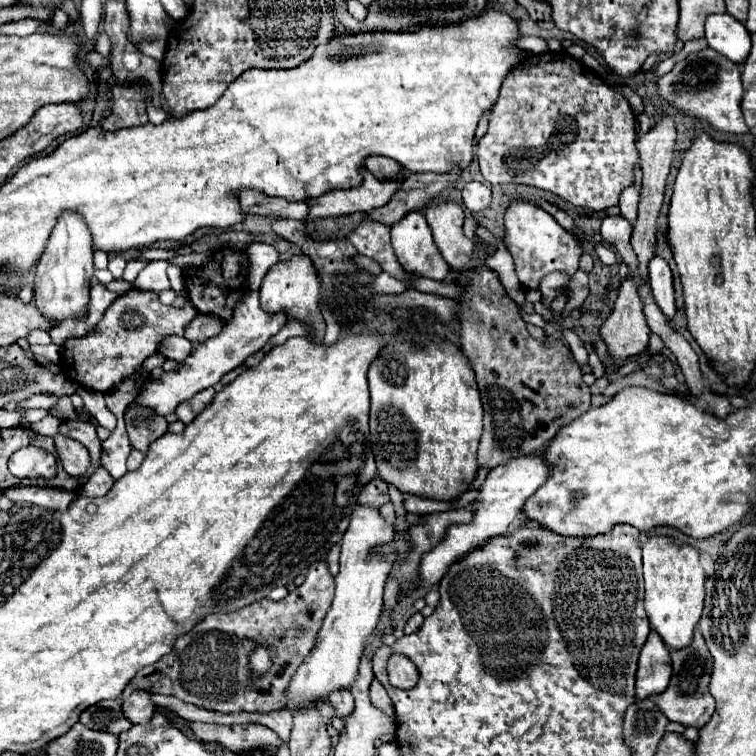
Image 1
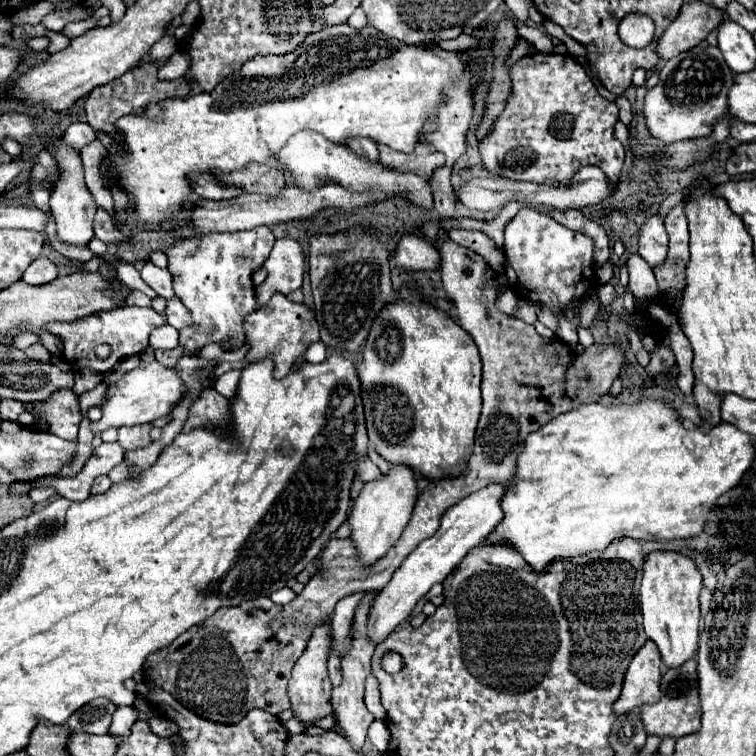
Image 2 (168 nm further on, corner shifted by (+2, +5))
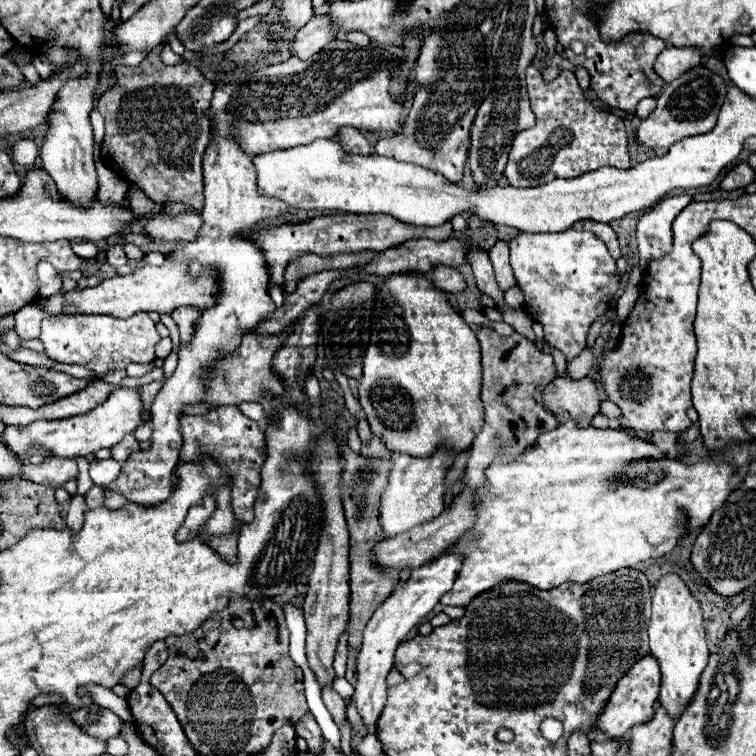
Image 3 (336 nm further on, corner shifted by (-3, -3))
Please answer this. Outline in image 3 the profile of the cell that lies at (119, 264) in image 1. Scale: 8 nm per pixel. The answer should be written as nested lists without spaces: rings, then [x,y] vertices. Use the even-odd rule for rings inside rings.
[[[79,242],[79,244],[73,244],[73,250],[81,256],[81,258],[95,258],[97,252],[99,252],[99,246],[95,242]]]

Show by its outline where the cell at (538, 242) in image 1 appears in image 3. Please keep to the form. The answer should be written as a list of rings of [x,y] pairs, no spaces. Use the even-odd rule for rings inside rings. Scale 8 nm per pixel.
[[[563,230],[559,234],[533,234],[533,232],[519,232],[511,242],[511,268],[515,272],[517,284],[525,296],[525,310],[527,314],[543,324],[545,340],[559,348],[567,362],[571,362],[585,346],[587,346],[587,332],[589,326],[605,314],[609,308],[617,288],[619,276],[615,268],[615,260],[607,252],[607,246],[593,234],[585,230]]]

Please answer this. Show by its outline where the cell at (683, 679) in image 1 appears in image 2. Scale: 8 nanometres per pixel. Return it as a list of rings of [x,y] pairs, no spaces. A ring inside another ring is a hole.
[[[688,660],[682,668],[666,670],[660,680],[662,698],[656,704],[642,706],[640,716],[646,734],[660,738],[682,738],[694,734],[700,728],[700,704],[698,704],[698,682],[696,682],[696,660]]]

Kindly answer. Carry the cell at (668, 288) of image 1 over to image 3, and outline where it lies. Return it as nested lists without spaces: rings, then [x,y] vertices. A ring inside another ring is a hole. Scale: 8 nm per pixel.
[[[691,194],[669,196],[653,206],[637,224],[639,242],[639,268],[647,270],[653,260],[663,258],[673,246],[671,224],[677,214],[691,202]]]

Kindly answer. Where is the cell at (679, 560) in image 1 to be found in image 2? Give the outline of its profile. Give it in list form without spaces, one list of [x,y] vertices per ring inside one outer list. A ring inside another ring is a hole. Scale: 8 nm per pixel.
[[[652,552],[644,562],[644,578],[640,588],[640,604],[644,616],[644,632],[658,646],[662,662],[668,668],[680,668],[686,660],[696,656],[698,650],[698,594],[702,576],[694,560],[678,552]]]

